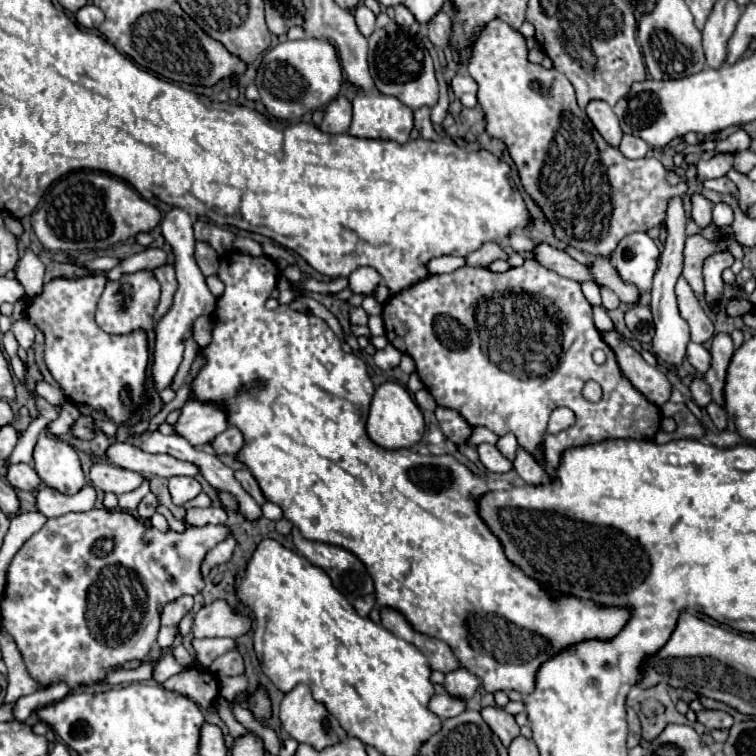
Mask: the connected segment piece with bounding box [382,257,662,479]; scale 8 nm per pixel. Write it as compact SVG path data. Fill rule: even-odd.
M528 257L522 267L512 267L506 273L460 267L450 275L430 275L410 289L390 297L384 303L382 317L388 341L400 353L406 353L414 359L418 377L438 405L458 411L470 427L486 427L498 437L514 433L518 445L524 447L524 451L532 451L532 455L544 463L550 479L556 477L556 467L560 465L560 457L566 449L600 443L606 439L652 441L660 431L660 407L636 391L622 375L620 367L616 367L612 349L602 341L600 331L594 327L592 305L582 295L580 283L548 271L532 257ZM480 303L488 303L488 315L494 315L496 319L476 319ZM594 349L606 351L604 365L594 363ZM590 379L600 383L604 391L602 399L596 403L590 403L582 397L582 387ZM556 407L572 409L576 423L566 431L548 435L548 417Z

